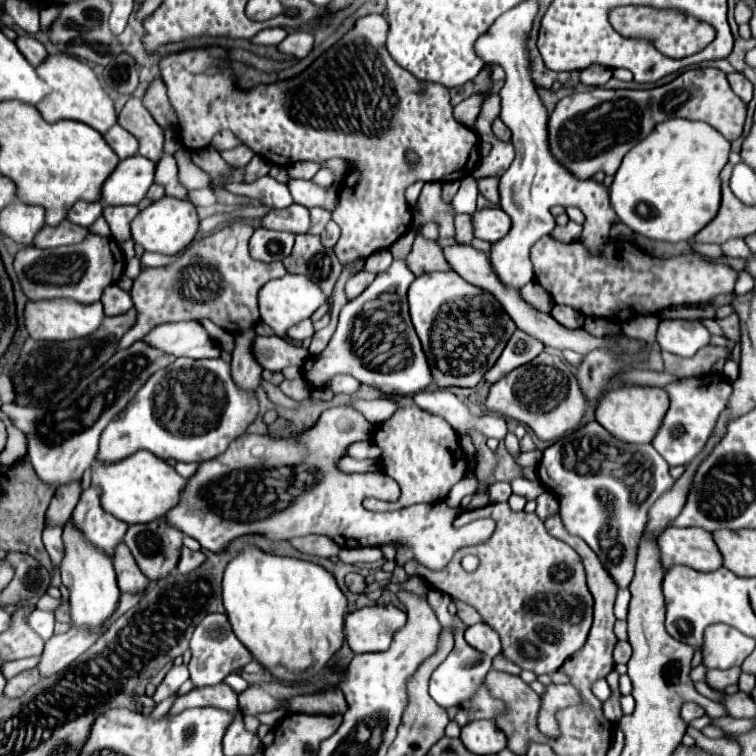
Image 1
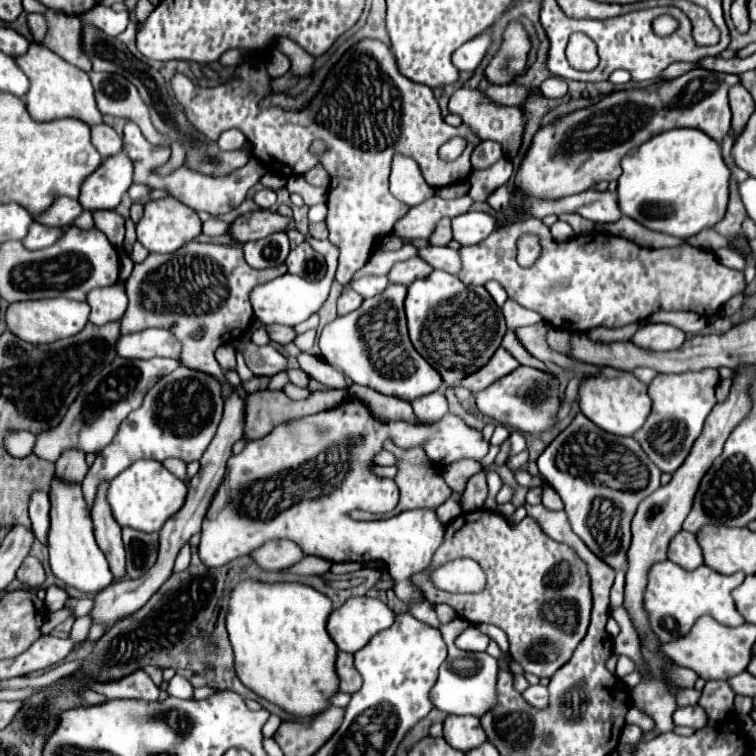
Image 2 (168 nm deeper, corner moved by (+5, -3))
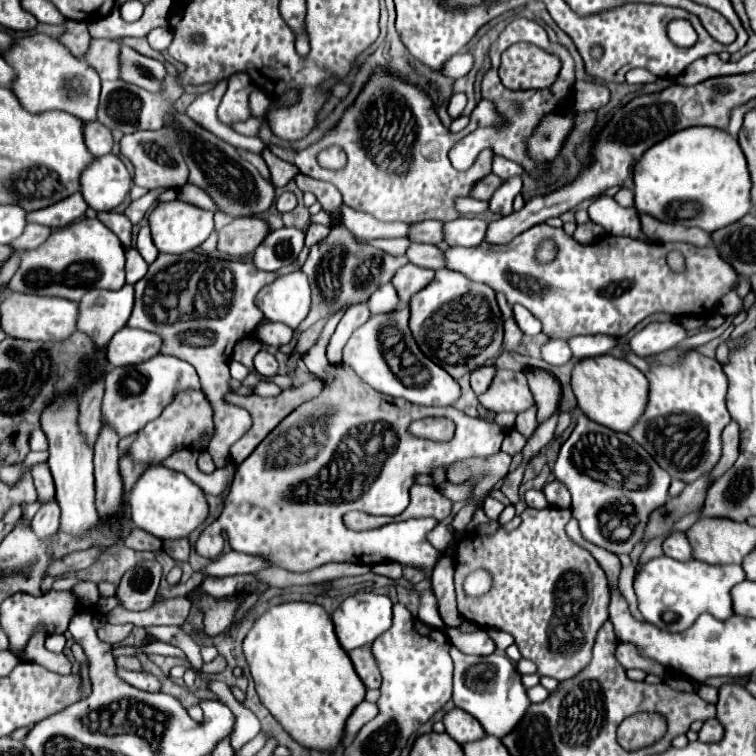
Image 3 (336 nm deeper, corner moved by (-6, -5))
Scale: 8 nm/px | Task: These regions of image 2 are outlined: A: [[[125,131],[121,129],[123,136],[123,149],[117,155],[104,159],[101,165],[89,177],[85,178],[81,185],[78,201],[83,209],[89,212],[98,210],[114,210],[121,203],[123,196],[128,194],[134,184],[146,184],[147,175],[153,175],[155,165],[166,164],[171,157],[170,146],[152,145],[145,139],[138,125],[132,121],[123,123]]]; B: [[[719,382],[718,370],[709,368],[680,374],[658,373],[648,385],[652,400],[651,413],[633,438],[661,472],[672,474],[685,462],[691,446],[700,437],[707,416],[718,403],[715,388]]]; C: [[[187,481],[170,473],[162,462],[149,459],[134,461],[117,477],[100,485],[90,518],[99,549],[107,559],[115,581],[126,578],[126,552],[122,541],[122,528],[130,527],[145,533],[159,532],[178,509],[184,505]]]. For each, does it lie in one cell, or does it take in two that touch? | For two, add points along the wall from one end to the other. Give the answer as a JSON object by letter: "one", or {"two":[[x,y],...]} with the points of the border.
{"A":{"two":[[122,152],[132,161],[132,180],[134,183]]},"B":"one","C":{"two":[[108,482],[105,500],[113,518],[122,527]]}}

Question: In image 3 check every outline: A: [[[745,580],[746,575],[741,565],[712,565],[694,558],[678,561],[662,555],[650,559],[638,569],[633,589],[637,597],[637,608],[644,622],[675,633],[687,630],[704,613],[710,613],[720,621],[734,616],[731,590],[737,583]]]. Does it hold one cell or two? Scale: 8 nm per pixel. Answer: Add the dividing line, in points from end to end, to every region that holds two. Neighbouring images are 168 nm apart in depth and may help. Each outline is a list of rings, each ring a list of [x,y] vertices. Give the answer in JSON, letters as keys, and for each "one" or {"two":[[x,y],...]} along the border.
{"A":"one"}

